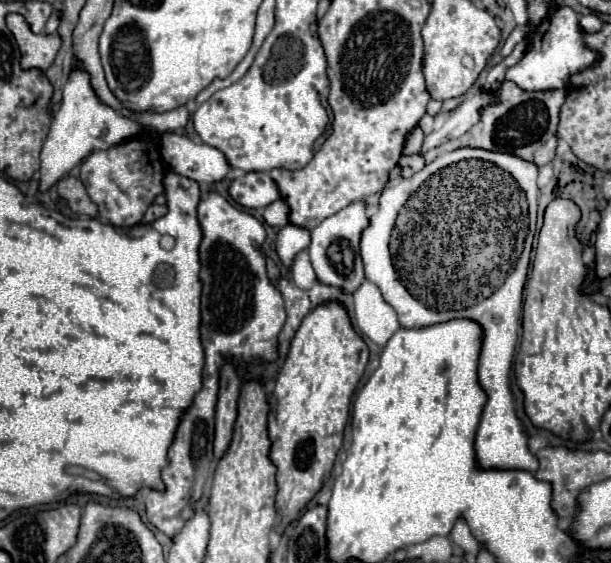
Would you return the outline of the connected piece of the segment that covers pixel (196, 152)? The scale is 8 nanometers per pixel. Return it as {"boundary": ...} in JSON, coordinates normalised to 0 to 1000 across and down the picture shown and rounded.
{"boundary":[[[265,238],[262,270],[275,298],[324,327],[354,327],[380,302],[370,277],[340,256],[318,256],[304,242]]]}

